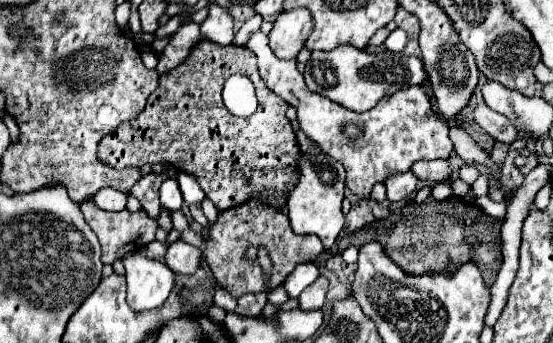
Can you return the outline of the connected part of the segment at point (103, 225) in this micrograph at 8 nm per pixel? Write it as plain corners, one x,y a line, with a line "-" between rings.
87,199
85,203
81,203
81,211
83,211
83,217
87,219
89,227
93,229
93,233
99,237
101,251
103,251
103,255
101,255
103,263
113,263
115,259
123,259
129,253
141,251
147,243
151,243
155,239
155,231
159,227
165,229
165,231
173,229
171,211
167,211
165,207
161,207
159,217
153,219
153,217
149,217
149,213
145,209
139,209
135,213
131,213
127,209
123,209
123,211
103,211
91,199

